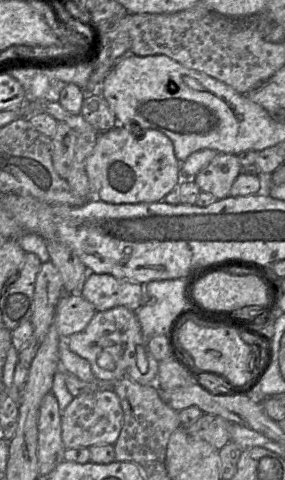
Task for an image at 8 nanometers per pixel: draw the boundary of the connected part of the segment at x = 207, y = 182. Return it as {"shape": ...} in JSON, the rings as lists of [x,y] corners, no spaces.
{"shape":[[[218,153],[192,179],[201,191],[211,193],[217,199],[224,199],[230,196],[231,187],[240,174],[241,166],[237,155]]]}

